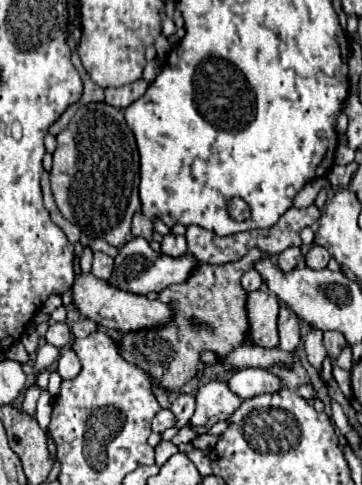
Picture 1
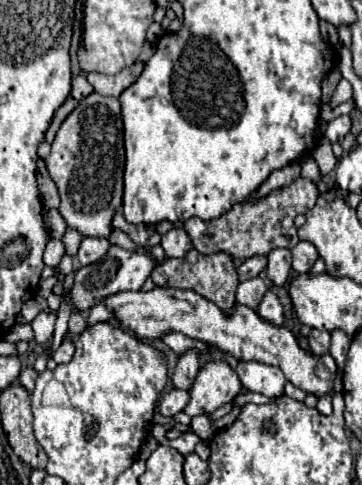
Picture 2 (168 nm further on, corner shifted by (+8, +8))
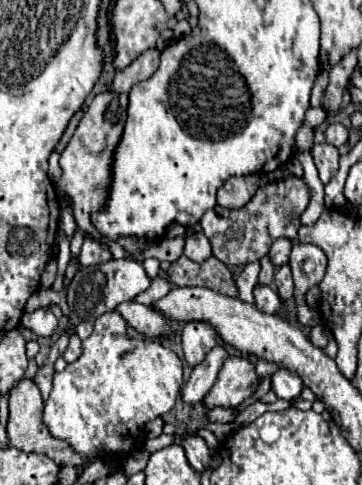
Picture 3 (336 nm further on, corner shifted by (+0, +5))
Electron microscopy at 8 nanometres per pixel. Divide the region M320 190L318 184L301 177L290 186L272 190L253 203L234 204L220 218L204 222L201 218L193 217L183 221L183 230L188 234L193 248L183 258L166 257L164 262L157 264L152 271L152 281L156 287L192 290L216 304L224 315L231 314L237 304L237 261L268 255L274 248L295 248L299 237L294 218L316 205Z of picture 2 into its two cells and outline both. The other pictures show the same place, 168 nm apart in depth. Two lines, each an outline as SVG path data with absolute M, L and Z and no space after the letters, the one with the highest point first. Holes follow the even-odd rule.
M301 177L290 186L272 190L253 203L234 204L220 218L204 222L201 218L193 217L183 221L183 230L188 234L192 247L203 255L222 252L238 262L251 256L268 255L274 248L292 249L299 242L294 218L316 205L320 190L318 184Z
M194 248L190 249L183 258L168 258L157 264L152 271L151 279L156 287L192 290L205 300L210 300L220 308L224 315L232 313L236 303L236 290L239 285L237 261L225 253L203 255Z

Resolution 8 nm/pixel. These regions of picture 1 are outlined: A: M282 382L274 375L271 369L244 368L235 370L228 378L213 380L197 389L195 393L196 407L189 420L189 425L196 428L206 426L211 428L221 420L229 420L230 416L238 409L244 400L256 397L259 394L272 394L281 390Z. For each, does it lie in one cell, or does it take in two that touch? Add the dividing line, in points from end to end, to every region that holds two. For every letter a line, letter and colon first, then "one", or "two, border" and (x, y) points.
A: two, border (226, 379), (228, 386), (244, 399)

